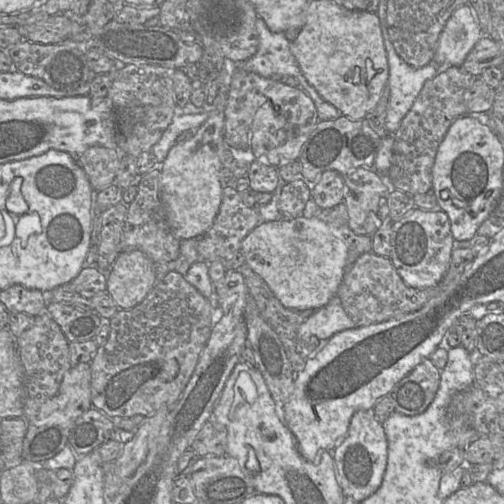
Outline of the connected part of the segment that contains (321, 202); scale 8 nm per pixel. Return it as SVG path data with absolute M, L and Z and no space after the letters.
M327 170L311 185L311 198L322 209L331 209L343 201L344 176L335 170Z

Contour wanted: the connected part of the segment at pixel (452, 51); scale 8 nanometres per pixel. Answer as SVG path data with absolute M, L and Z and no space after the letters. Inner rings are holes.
M468 4L458 7L446 22L432 63L438 68L461 67L483 31Z

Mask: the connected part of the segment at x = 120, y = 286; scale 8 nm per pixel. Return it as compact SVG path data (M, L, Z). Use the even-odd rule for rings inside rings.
M122 251L107 272L106 291L119 309L138 305L157 282L157 265L142 251Z

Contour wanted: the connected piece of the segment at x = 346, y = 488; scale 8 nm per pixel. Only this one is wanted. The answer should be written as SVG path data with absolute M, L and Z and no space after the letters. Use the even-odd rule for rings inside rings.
M374 410L357 411L351 419L348 432L333 453L336 478L345 498L362 502L380 487L388 459L388 443L384 426L374 416Z

